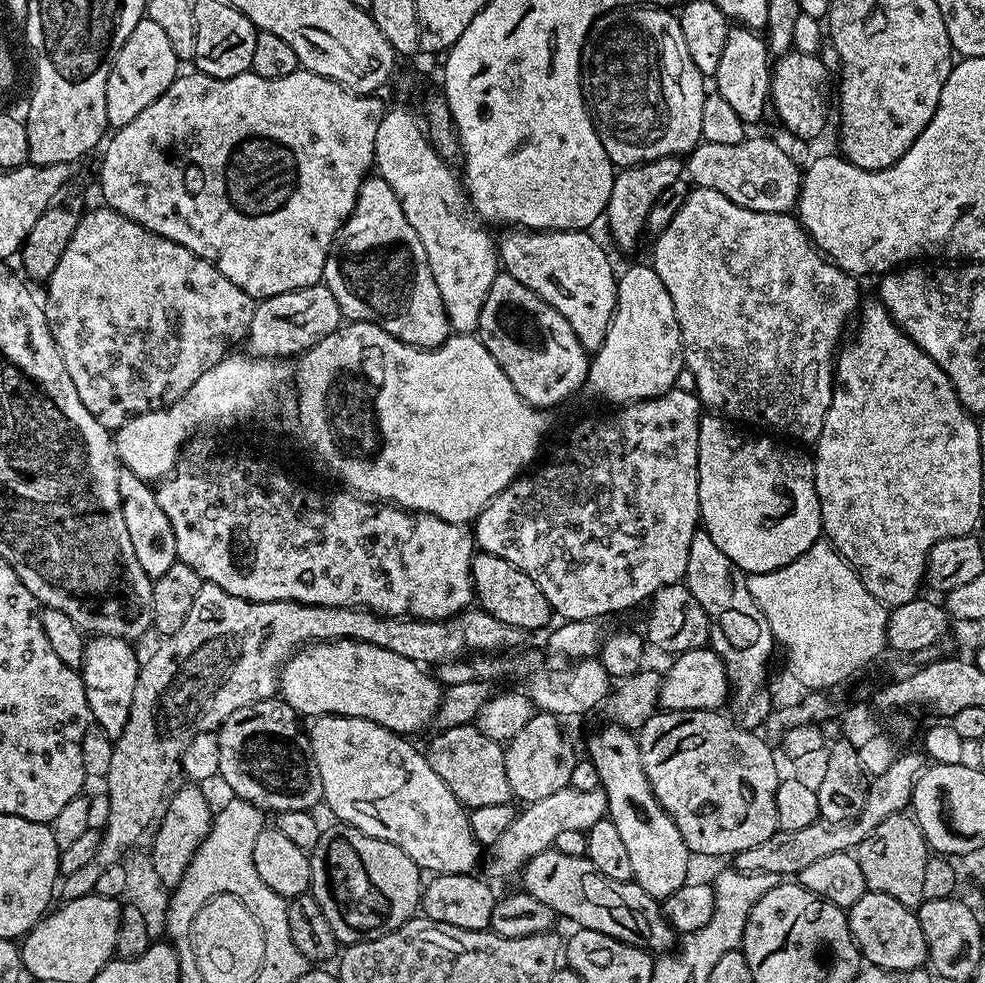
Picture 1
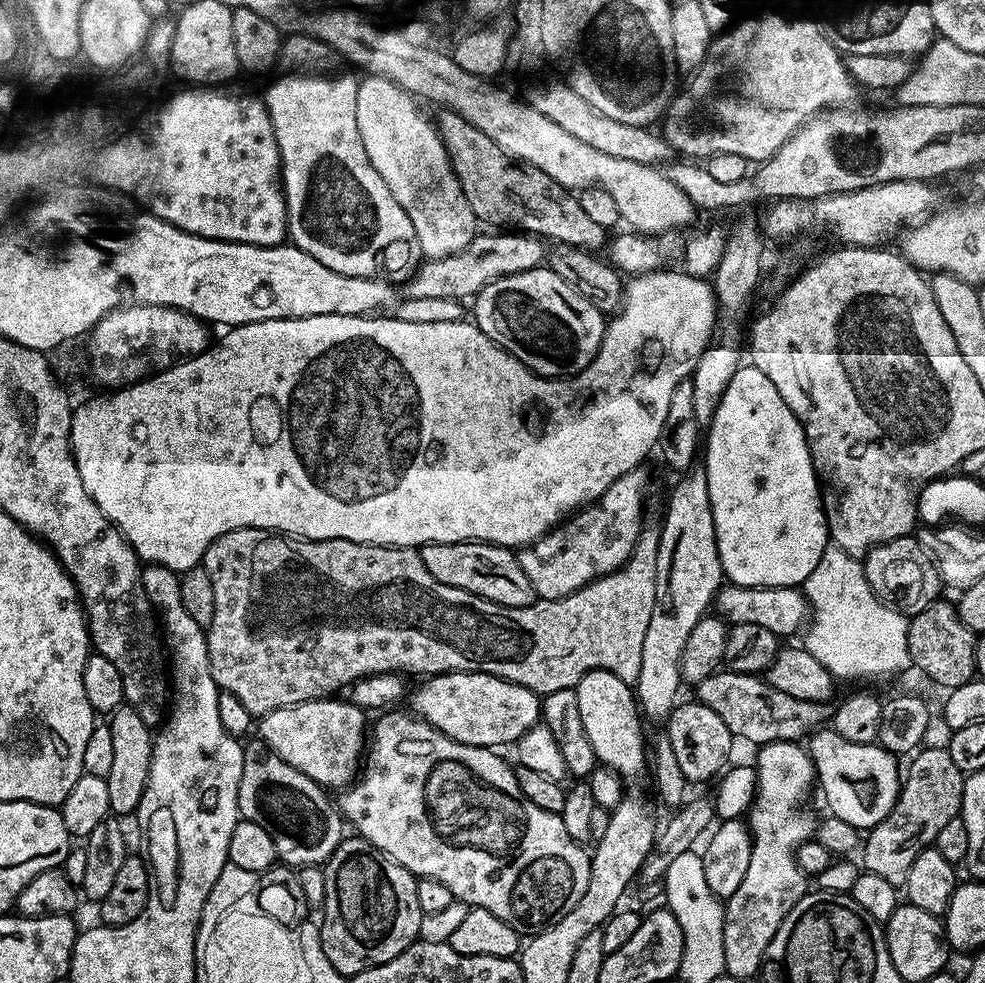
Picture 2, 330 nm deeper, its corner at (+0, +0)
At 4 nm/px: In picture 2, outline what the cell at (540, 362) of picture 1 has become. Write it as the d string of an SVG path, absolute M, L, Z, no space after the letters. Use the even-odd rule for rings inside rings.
M547 266L531 268L490 282L474 297L476 327L529 370L545 378L577 376L598 354L606 327L605 313L562 282Z

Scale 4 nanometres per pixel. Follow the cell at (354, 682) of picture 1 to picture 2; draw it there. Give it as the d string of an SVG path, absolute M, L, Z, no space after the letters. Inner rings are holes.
M443 672L441 676L421 679L419 684L420 688L414 689L413 692L411 689L406 700L411 715L419 716L443 736L449 736L463 744L490 749L500 746L496 744L512 746L518 738L522 738L522 734L526 734L526 730L530 730L542 720L542 700L537 693L531 692L526 686L518 686L514 682L485 672Z

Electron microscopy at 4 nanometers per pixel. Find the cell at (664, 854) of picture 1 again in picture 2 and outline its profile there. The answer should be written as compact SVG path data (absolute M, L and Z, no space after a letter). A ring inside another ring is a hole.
M594 670L583 676L576 683L575 689L578 694L578 710L582 714L582 726L586 726L586 734L590 738L590 746L594 746L597 761L622 778L640 776L643 772L645 775L646 740L644 744L644 728L640 725L642 712L637 705L633 685L622 682L622 678L606 670Z

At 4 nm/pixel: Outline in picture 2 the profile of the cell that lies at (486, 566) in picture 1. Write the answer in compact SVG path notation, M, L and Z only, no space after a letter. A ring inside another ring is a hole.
M465 542L463 544L421 544L418 548L422 563L438 582L466 590L507 608L530 606L538 598L530 578L519 564L517 553L501 544Z

